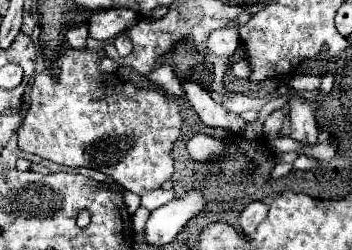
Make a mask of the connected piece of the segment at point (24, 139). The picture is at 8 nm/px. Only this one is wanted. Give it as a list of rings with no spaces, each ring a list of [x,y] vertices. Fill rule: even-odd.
[[[65,50],[55,64],[59,68],[57,80],[53,80],[51,70],[43,70],[31,88],[31,108],[19,128],[19,148],[37,154],[43,160],[65,164],[71,168],[95,168],[117,180],[125,190],[139,196],[161,188],[165,180],[173,174],[171,146],[181,134],[181,108],[175,100],[167,98],[161,90],[139,90],[133,84],[125,84],[117,74],[105,74],[97,66],[103,50]]]

